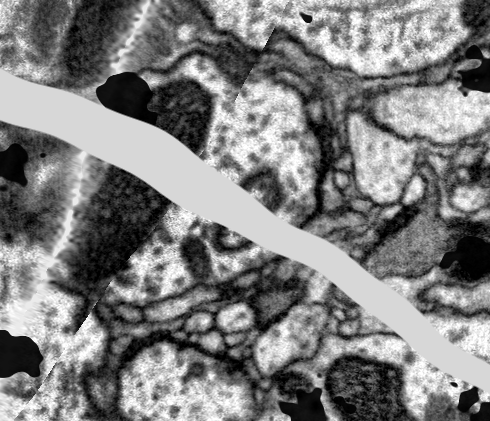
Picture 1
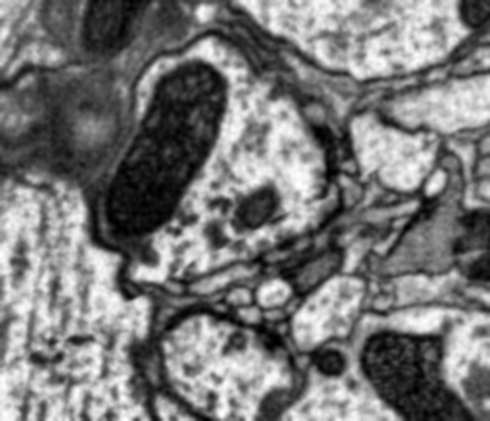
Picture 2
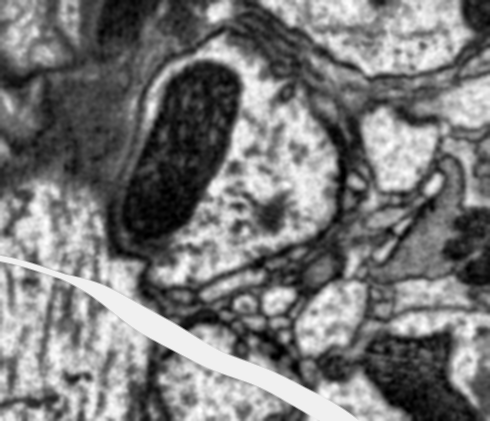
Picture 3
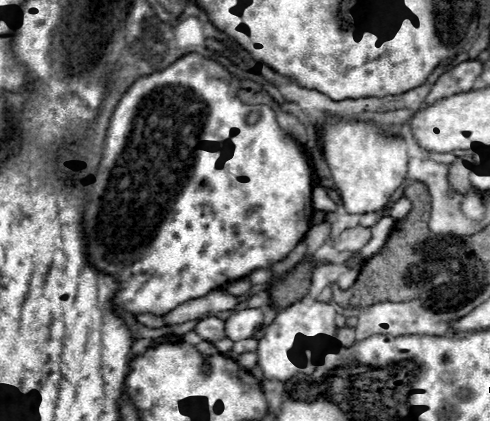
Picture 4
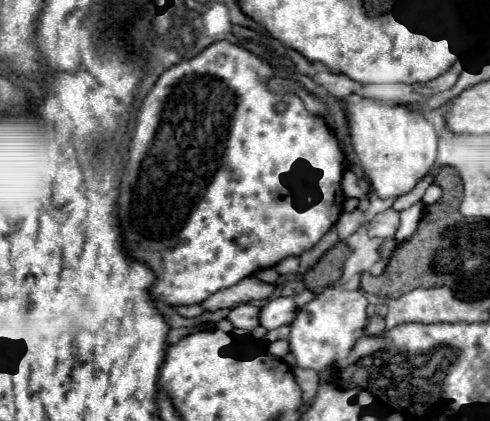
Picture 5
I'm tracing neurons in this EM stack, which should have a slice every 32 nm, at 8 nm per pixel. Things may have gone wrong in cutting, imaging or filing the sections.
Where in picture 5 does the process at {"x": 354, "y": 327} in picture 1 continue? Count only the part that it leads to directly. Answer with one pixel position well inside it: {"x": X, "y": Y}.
{"x": 377, "y": 325}

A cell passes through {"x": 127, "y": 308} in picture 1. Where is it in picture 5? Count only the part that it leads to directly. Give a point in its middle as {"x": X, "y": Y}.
{"x": 194, "y": 311}

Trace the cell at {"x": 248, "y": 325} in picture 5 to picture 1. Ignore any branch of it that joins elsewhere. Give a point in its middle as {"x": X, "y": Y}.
{"x": 200, "y": 322}

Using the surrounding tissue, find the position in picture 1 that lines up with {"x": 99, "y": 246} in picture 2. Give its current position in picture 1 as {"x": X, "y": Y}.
{"x": 62, "y": 288}

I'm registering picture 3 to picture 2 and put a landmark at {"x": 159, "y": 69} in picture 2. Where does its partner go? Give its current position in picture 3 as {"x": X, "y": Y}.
{"x": 169, "y": 74}

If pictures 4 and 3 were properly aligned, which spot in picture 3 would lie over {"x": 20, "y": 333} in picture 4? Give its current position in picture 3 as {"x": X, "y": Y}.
{"x": 47, "y": 333}

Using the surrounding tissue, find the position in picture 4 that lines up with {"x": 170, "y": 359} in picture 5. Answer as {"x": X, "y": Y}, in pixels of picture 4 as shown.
{"x": 138, "y": 369}

